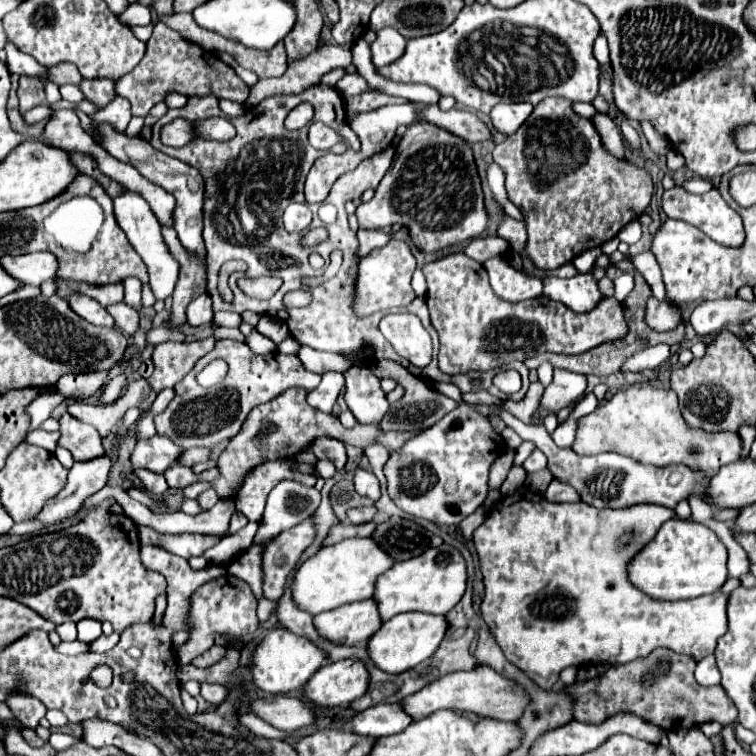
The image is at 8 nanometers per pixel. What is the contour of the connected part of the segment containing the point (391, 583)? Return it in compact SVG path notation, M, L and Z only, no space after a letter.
M442 543L436 549L426 549L420 557L394 563L390 571L382 573L374 583L372 599L378 603L378 613L382 621L392 619L398 613L420 611L430 615L448 613L462 597L466 589L466 563L458 549Z

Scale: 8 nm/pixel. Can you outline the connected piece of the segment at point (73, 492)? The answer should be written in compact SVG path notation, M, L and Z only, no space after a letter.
M110 453L100 455L98 459L74 463L74 467L68 473L68 485L60 491L60 495L56 495L54 499L50 499L50 503L46 503L38 519L44 523L56 523L72 515L82 505L84 499L88 499L106 485L110 467L112 467Z

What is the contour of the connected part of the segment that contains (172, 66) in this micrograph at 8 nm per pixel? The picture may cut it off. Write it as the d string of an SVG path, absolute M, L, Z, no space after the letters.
M154 29L152 37L146 41L146 55L144 59L122 79L116 83L116 93L126 97L132 103L134 117L146 117L148 111L166 99L170 93L180 95L216 95L218 99L230 99L236 103L244 103L248 99L248 85L236 75L236 71L226 65L218 55L204 51L200 45L186 41L180 37L178 31Z

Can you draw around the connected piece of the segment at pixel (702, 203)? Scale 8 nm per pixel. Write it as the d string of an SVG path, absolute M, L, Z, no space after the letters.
M672 187L662 195L662 209L670 219L682 219L686 223L692 223L708 237L712 237L714 241L726 247L738 247L744 241L744 227L742 227L740 215L726 205L726 201L718 195L716 189L704 195L692 195L692 193L686 193L682 187Z

